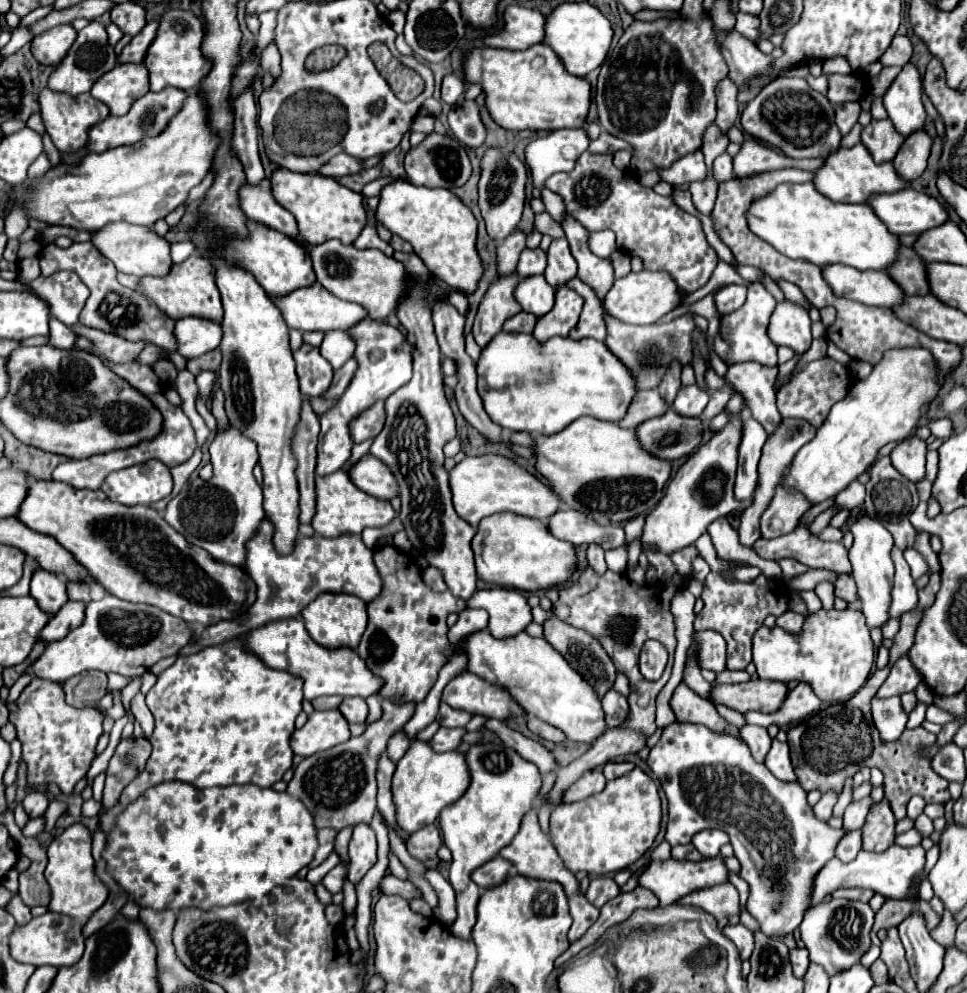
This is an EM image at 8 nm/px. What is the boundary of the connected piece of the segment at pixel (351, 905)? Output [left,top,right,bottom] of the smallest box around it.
[342,880,356,912]

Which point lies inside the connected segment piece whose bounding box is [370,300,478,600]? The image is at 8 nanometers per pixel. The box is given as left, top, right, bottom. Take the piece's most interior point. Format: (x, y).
(419, 421)

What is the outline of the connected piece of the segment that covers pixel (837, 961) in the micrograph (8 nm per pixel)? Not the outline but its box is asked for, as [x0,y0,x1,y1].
[800,898,876,976]

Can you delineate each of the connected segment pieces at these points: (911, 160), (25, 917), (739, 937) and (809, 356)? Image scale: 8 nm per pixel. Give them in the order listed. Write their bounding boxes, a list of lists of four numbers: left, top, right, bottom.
[[892,130,932,184],[6,896,32,926],[722,924,754,960],[802,338,826,362]]

